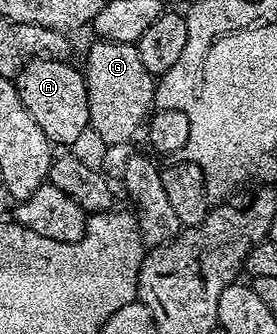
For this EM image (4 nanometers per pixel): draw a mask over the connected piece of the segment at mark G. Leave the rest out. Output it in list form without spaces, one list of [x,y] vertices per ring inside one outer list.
[[[95,41],[87,51],[87,64],[81,67],[89,97],[90,130],[103,143],[119,147],[127,143],[148,122],[155,107],[156,76],[145,69],[134,43]]]

